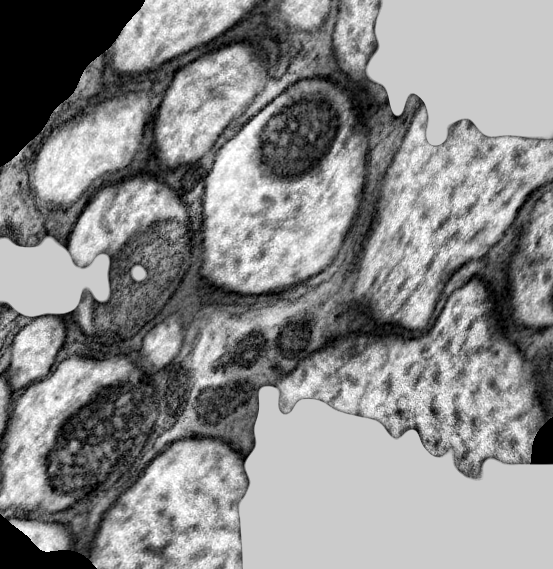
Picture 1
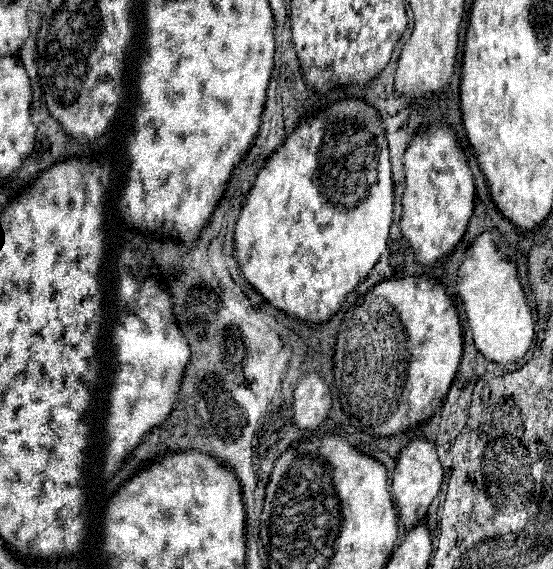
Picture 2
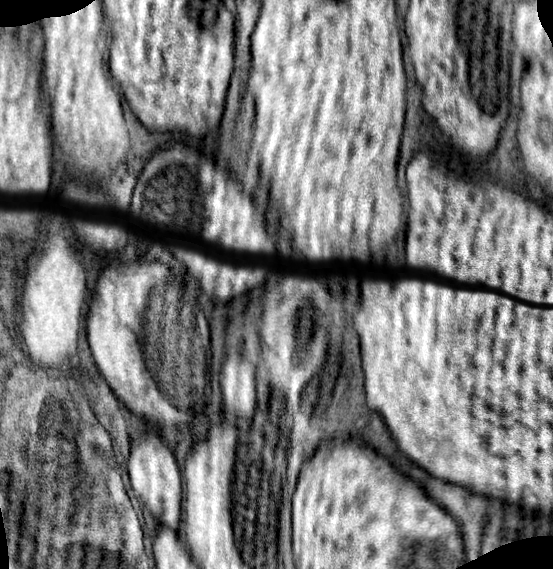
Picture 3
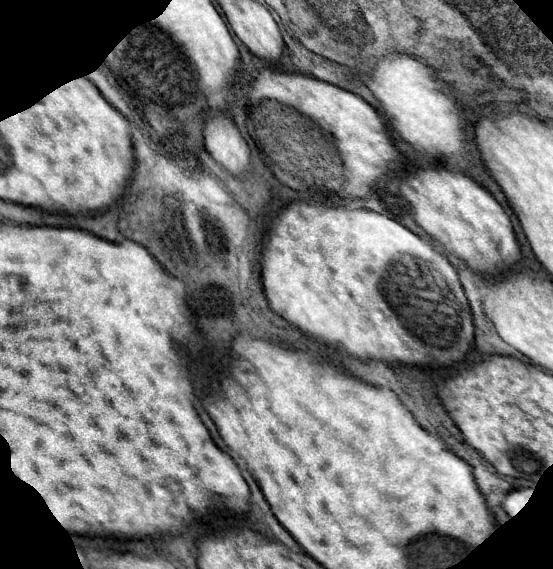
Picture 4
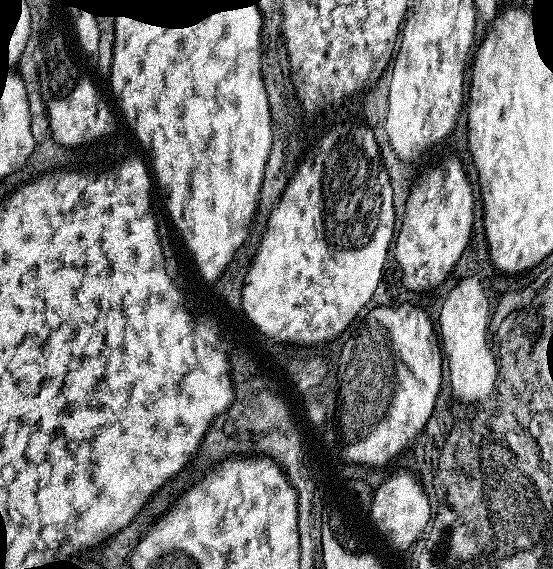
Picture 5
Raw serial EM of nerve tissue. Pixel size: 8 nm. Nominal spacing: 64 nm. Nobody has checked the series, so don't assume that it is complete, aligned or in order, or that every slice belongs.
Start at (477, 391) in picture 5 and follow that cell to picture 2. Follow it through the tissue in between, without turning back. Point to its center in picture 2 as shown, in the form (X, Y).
(500, 323)

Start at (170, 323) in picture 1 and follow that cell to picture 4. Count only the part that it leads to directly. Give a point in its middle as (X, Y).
(222, 139)

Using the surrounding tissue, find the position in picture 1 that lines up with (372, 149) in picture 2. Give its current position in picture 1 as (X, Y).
(284, 112)

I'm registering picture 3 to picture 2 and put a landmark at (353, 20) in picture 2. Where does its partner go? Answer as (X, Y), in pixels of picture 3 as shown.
(167, 62)

